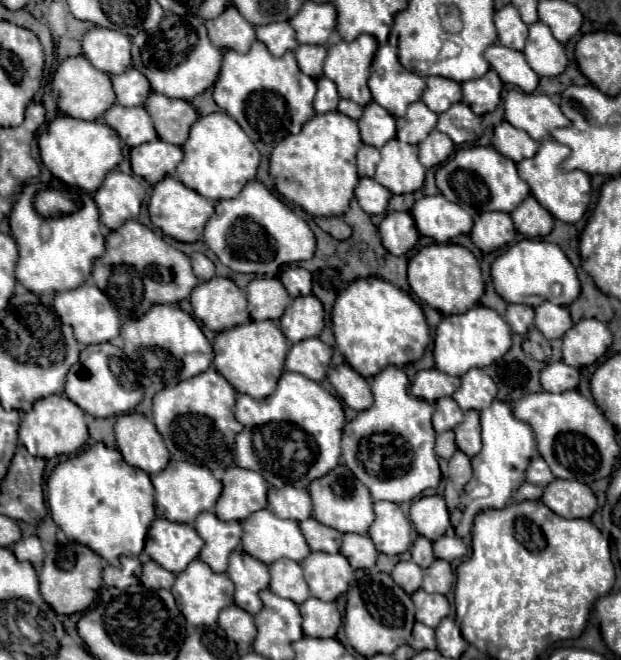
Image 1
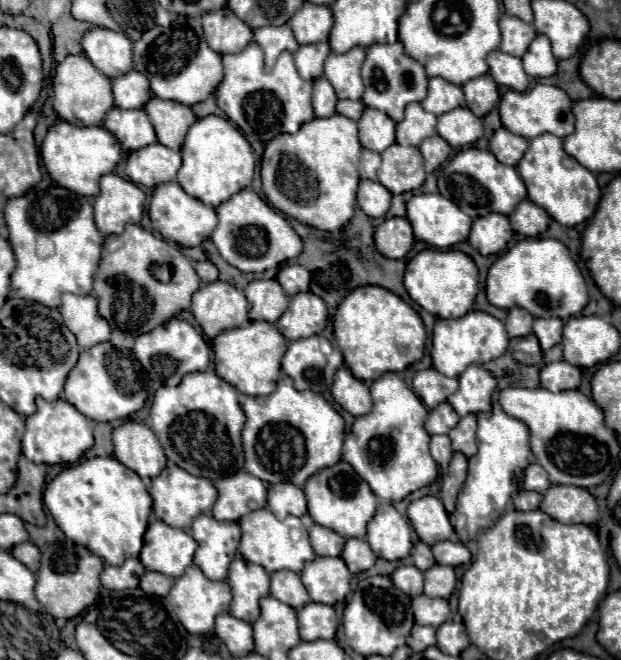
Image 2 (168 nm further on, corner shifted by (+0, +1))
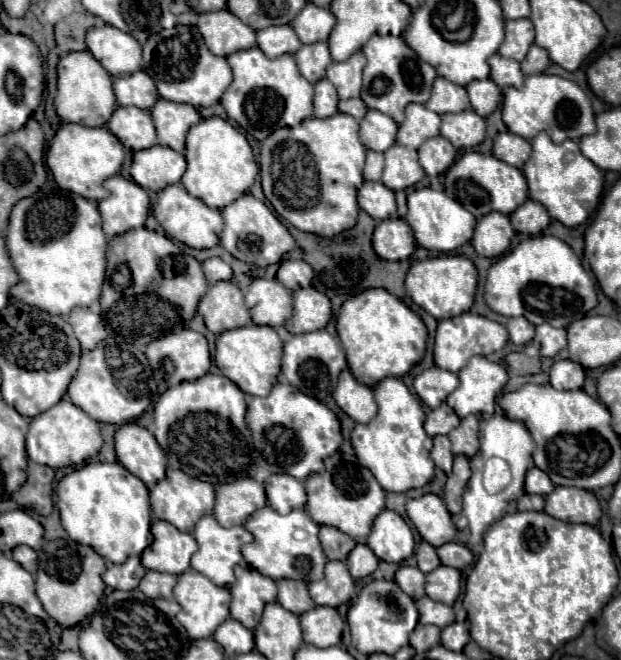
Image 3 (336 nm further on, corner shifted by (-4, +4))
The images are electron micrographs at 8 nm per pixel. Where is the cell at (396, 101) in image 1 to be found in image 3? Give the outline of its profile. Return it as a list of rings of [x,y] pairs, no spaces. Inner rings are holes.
[[[374,34],[362,48],[362,52],[368,58],[368,64],[364,68],[364,88],[362,88],[362,100],[366,102],[368,108],[380,110],[394,118],[398,124],[404,122],[404,108],[410,102],[426,102],[430,98],[432,82],[436,78],[434,66],[424,62],[414,50],[406,46],[402,38],[396,36],[378,36]],[[376,82],[384,84],[384,92],[376,94],[374,86]]]

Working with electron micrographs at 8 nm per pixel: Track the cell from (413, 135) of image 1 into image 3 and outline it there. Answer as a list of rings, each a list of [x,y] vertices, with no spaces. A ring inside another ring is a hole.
[[[408,104],[406,106],[406,120],[398,128],[396,144],[418,148],[424,140],[438,136],[440,130],[440,116],[432,114],[424,104]]]

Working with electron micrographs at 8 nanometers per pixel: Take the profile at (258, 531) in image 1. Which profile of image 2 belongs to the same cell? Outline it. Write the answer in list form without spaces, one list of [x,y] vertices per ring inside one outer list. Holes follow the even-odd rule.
[[[264,507],[264,509],[258,509],[256,513],[244,515],[240,519],[240,527],[242,527],[240,555],[246,561],[264,567],[268,573],[276,573],[276,571],[284,571],[284,569],[300,573],[304,569],[304,563],[316,559],[316,553],[310,545],[308,531],[302,527],[302,521],[294,515],[288,515],[284,521],[278,521],[272,515],[272,511]]]

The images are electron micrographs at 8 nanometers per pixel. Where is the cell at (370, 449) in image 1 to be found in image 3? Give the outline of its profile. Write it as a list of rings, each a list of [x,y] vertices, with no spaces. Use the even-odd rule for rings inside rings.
[[[384,378],[374,386],[378,414],[372,422],[356,424],[352,430],[352,448],[362,466],[368,466],[380,486],[386,492],[406,492],[410,488],[422,488],[434,478],[434,462],[428,452],[432,438],[424,432],[424,408],[422,402],[406,388],[400,378]]]

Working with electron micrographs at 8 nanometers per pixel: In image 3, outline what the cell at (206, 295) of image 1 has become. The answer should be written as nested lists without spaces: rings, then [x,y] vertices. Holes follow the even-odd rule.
[[[218,282],[210,286],[200,300],[198,314],[214,334],[252,324],[250,310],[244,304],[244,294],[234,282]]]

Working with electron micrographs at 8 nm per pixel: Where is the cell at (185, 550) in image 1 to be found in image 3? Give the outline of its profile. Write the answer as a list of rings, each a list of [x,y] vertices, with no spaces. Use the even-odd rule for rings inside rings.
[[[152,522],[152,544],[142,552],[142,566],[146,570],[182,574],[190,568],[190,558],[198,550],[198,542],[190,532],[176,530],[170,522]]]

